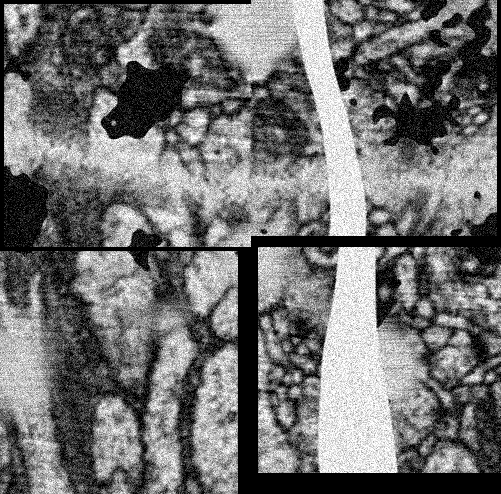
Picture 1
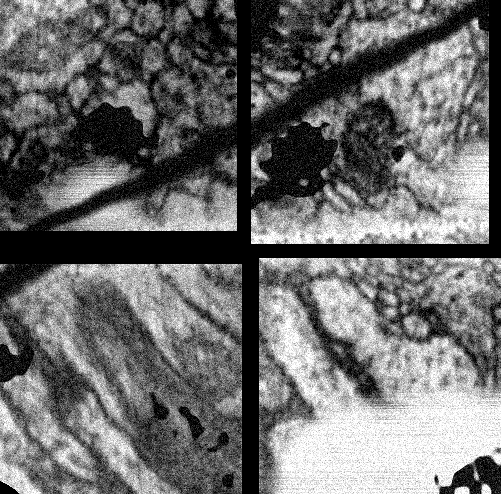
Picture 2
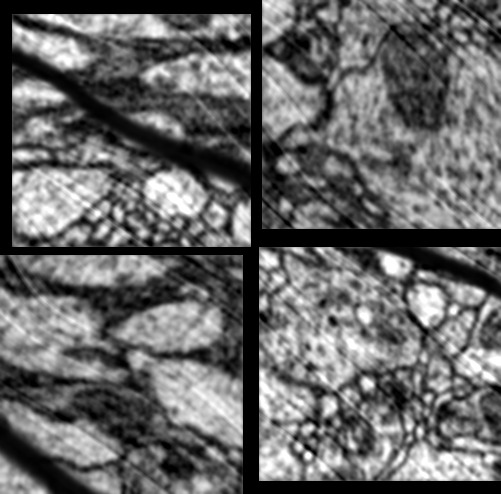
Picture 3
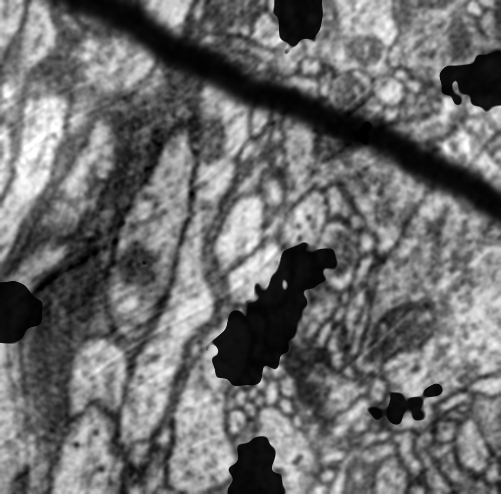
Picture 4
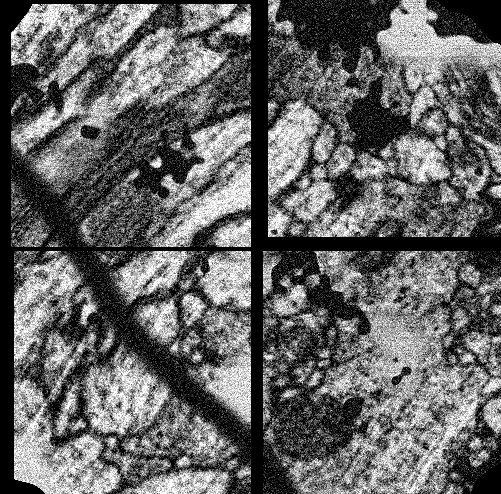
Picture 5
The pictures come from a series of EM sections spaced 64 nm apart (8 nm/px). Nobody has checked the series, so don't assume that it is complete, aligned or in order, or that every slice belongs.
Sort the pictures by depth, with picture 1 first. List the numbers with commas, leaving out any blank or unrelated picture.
1, 4, 2, 5, 3

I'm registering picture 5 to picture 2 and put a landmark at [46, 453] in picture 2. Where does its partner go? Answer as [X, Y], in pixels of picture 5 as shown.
[86, 21]

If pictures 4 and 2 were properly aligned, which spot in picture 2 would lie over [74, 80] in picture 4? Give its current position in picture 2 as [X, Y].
[37, 322]

